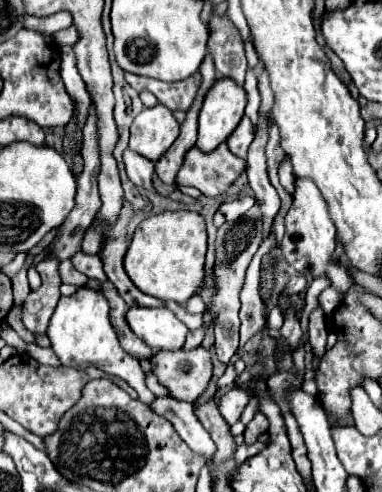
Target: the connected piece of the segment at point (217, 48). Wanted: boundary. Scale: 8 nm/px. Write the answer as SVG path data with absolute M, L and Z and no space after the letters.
M211 16L211 36L209 36L209 52L215 60L215 68L219 78L231 78L239 82L245 80L247 60L241 36L237 28L227 20L227 16L217 18Z

